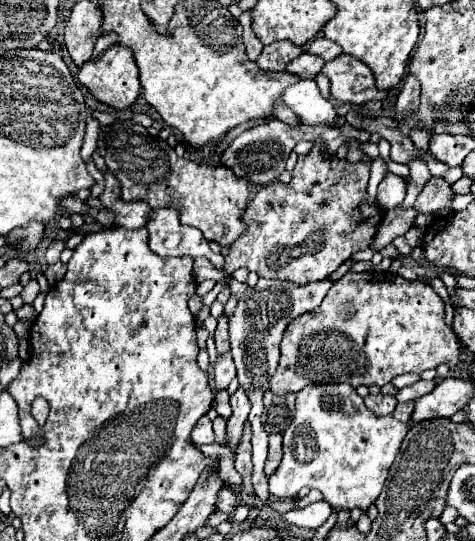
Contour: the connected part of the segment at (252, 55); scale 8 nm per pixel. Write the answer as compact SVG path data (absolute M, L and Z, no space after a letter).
M244 12L240 18L238 18L239 24L242 24L243 28L243 43L246 46L246 54L250 60L256 60L264 48L264 44L257 38L252 30L252 16L250 12Z

